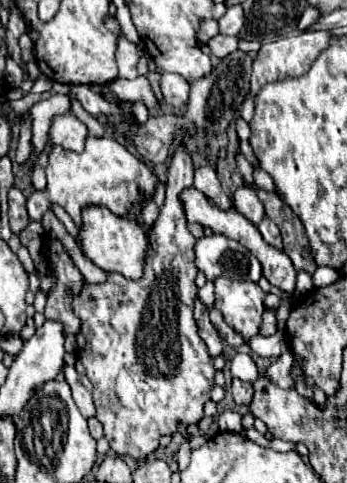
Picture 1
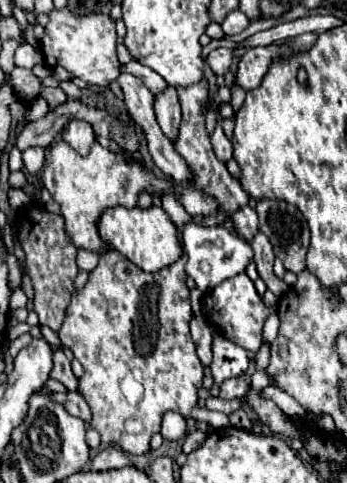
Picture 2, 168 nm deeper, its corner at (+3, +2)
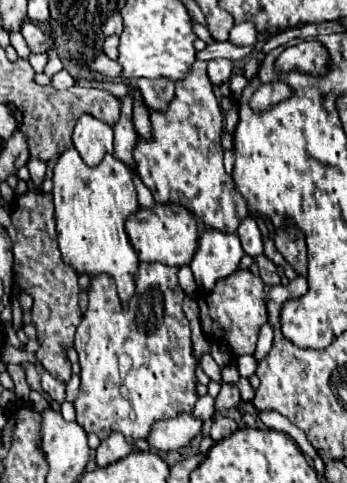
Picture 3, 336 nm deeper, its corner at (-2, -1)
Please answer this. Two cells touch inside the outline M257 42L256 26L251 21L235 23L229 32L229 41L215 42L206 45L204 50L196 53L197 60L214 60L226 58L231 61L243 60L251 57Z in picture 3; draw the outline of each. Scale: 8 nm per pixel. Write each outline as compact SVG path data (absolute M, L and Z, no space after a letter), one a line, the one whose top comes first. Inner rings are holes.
M251 21L235 23L229 32L229 42L236 45L255 45L257 42L256 26Z
M215 42L215 44L206 45L204 50L196 53L197 60L214 60L216 58L226 58L231 61L243 60L251 57L254 45L243 46L232 44L232 42Z

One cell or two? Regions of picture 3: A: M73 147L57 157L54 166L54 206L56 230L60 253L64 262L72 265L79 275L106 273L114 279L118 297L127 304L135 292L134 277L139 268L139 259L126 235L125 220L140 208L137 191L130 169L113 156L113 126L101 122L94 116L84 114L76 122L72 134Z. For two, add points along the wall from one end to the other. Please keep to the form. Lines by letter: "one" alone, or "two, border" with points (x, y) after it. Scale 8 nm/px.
A: two, border (72, 147), (90, 166), (99, 162), (107, 153), (112, 153)

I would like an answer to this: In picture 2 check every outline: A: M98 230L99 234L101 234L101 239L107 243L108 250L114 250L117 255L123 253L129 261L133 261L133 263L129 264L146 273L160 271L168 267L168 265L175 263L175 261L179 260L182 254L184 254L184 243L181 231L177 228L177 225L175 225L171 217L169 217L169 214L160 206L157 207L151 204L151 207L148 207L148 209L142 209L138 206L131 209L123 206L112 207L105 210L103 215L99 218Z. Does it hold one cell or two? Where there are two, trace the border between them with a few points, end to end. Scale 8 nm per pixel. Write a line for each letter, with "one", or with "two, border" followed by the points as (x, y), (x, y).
A: one

